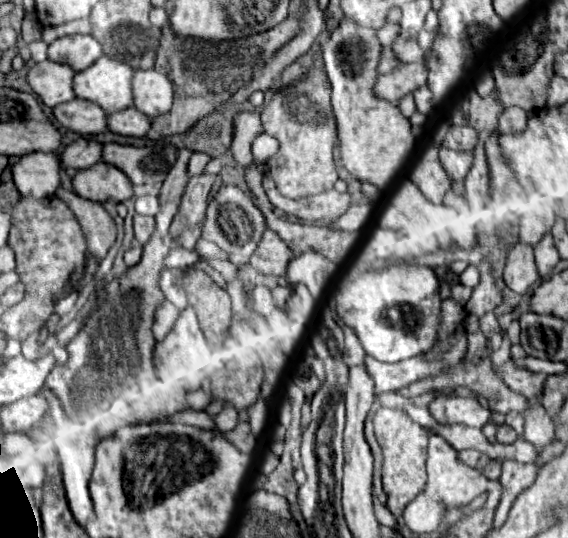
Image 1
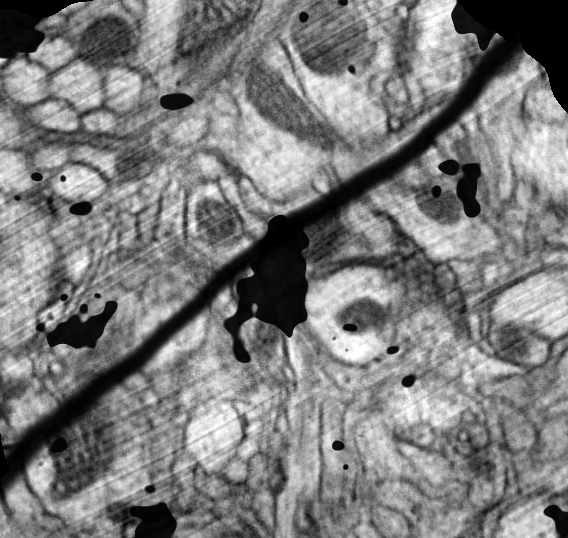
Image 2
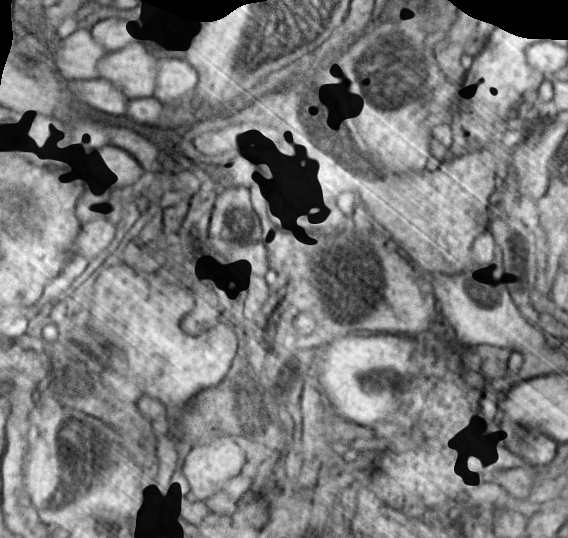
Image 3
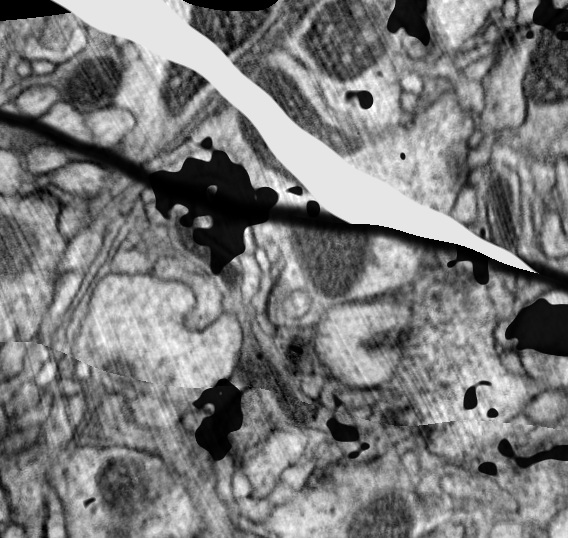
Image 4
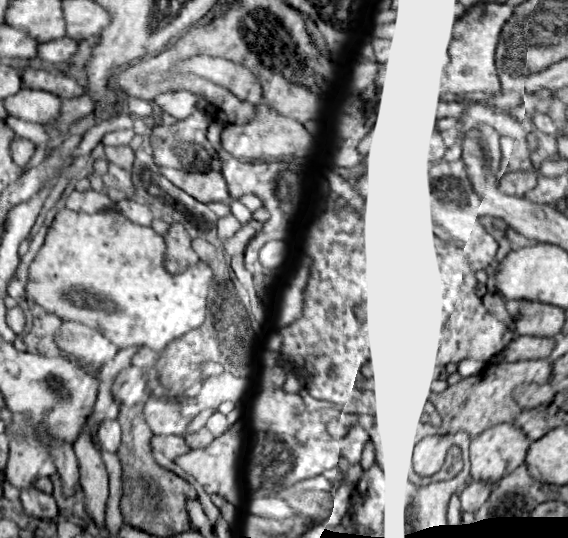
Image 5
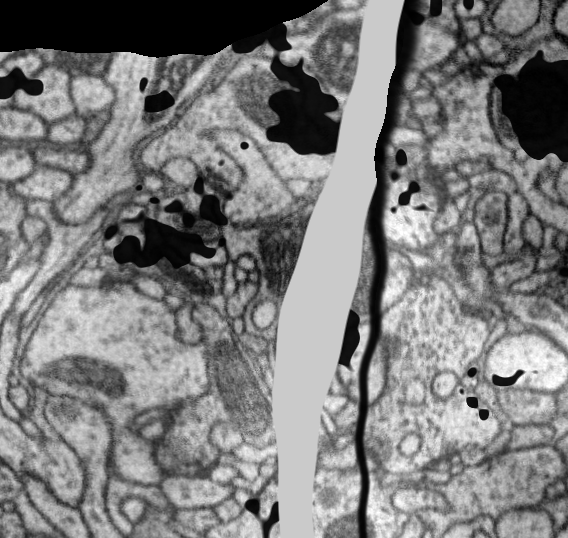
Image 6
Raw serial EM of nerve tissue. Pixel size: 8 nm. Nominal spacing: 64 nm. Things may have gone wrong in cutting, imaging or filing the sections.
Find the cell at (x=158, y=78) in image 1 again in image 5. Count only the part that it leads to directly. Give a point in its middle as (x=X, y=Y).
(x=87, y=18)

